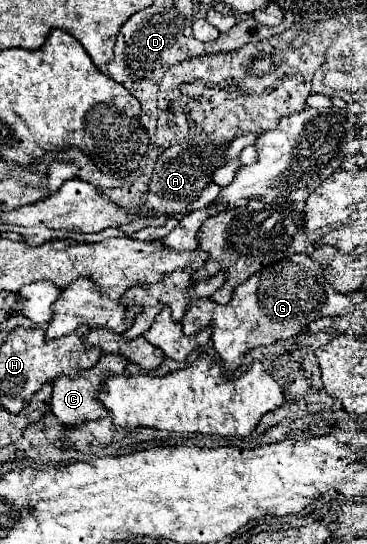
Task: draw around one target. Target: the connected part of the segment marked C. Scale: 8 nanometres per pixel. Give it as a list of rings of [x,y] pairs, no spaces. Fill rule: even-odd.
[[[103,355],[95,367],[87,369],[87,371],[81,371],[79,377],[71,379],[71,377],[59,377],[55,383],[53,383],[53,397],[51,397],[51,411],[53,415],[61,421],[61,425],[65,427],[75,427],[75,425],[81,425],[81,423],[87,423],[87,421],[95,421],[95,419],[103,419],[107,417],[107,409],[103,407],[103,403],[99,403],[97,399],[97,393],[99,393],[99,383],[103,379],[107,379],[109,375],[123,375],[125,373],[125,367],[127,367],[127,361],[119,355]]]

